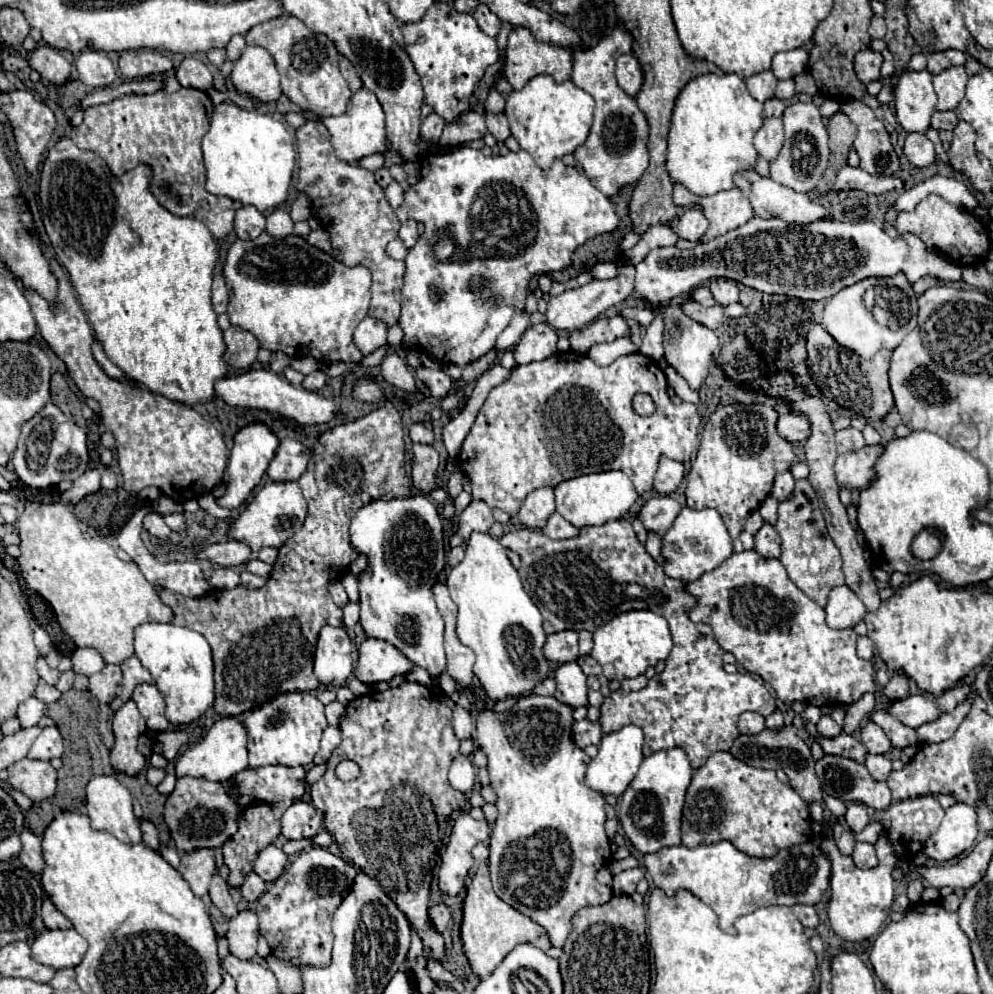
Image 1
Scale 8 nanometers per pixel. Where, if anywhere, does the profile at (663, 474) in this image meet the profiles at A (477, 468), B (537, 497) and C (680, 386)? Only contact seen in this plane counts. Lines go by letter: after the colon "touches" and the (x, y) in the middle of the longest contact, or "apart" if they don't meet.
A: touches (658, 466)
B: apart
C: apart

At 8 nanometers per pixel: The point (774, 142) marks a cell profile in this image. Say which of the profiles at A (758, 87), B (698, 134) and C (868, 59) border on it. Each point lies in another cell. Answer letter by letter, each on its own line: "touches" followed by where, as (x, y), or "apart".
A: apart
B: touches (755, 135)
C: apart

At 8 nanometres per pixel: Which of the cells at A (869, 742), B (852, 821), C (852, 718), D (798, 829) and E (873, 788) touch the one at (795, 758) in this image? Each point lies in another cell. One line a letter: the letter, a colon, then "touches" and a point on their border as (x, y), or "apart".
A: apart
B: apart
C: apart
D: touches (749, 764)
E: touches (819, 778)

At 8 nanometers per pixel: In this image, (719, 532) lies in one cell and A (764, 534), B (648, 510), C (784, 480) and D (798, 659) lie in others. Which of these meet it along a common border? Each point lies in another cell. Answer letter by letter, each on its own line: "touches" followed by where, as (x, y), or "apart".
A: apart
B: touches (673, 522)
C: apart
D: touches (710, 570)

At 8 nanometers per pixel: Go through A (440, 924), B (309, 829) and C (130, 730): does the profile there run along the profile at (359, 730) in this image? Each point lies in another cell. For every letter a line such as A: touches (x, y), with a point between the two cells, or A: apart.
A: touches (432, 924)
B: touches (318, 811)
C: apart

